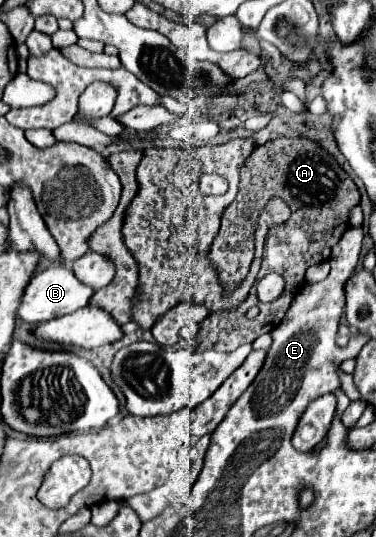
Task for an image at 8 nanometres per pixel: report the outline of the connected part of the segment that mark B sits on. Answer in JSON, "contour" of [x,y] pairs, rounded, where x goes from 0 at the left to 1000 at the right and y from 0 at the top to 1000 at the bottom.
{"contour":[[[136,493],[130,501],[88,512],[88,520],[77,523],[77,531],[61,546],[61,561],[51,568],[45,587],[72,601],[114,601],[114,598],[194,583],[215,572],[231,572],[247,546],[253,546],[253,538],[242,538],[237,531],[221,531],[189,501],[162,497],[162,493]]]}

